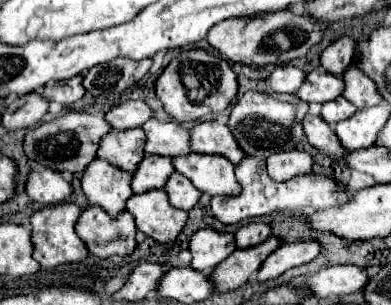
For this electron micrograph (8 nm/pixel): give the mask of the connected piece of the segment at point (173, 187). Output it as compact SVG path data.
M173 172L171 174L171 180L167 180L167 194L169 194L169 200L175 208L179 210L191 210L203 192L199 192L189 178L185 178L183 174L179 172Z

